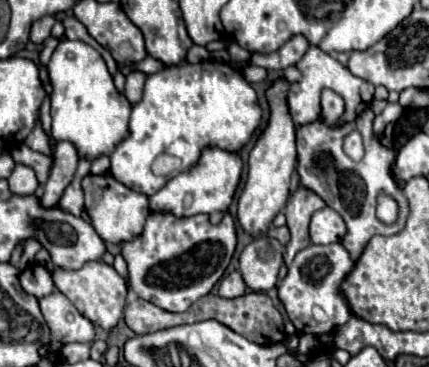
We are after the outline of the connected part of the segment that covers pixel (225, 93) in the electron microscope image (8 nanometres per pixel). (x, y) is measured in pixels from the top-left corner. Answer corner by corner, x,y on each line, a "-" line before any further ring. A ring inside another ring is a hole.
214,60
200,62
200,64
184,62
176,68
164,68
156,74
150,74
146,78
144,96
136,106
132,106
132,112
134,112
134,116
130,114
128,136
114,148
114,152
110,156
112,158
110,172
124,186
132,188
134,192
142,192
146,196
156,194
178,172
178,170
174,170
168,176
156,176
152,172
152,162
158,154
170,154
174,158
180,158
180,172
182,172
188,166
196,164
204,146
220,146
230,152
240,150
250,140
250,136
254,134
254,130
262,118
262,110
258,106
258,96
256,96
254,88
244,80
242,72
230,64
218,64

